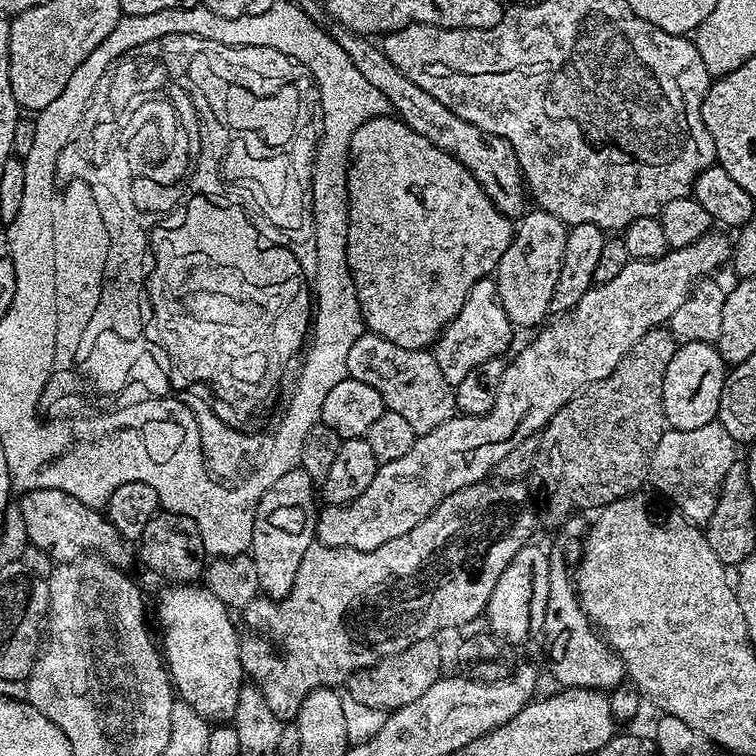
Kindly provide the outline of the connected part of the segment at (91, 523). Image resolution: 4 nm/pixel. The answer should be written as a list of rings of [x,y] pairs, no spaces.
[[[39,488],[19,498],[18,511],[26,526],[28,544],[44,550],[52,561],[77,560],[80,556],[95,554],[103,556],[109,564],[127,565],[129,545],[103,511],[78,502],[78,498],[62,490]]]

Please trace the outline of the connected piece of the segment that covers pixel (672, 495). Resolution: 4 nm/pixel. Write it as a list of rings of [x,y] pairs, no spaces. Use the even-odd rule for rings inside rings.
[[[718,422],[698,426],[698,430],[665,430],[652,455],[648,467],[648,480],[666,499],[672,500],[673,506],[676,507],[673,509],[685,520],[697,526],[704,526],[714,514],[723,479],[729,473],[730,466],[738,460],[736,448],[737,441],[733,440],[730,433]]]

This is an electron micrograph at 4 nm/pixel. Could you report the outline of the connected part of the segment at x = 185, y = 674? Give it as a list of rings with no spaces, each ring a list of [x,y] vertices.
[[[172,584],[161,590],[156,616],[164,631],[162,656],[179,699],[194,706],[209,722],[231,721],[246,677],[240,661],[241,633],[228,617],[230,609],[207,586]]]

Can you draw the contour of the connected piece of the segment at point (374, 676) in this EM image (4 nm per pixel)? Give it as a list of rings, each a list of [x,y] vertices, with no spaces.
[[[432,638],[414,642],[400,653],[386,656],[377,664],[356,672],[346,681],[347,695],[368,707],[383,710],[395,710],[422,698],[422,694],[426,694],[426,690],[430,690],[442,675],[440,648],[436,642]]]

